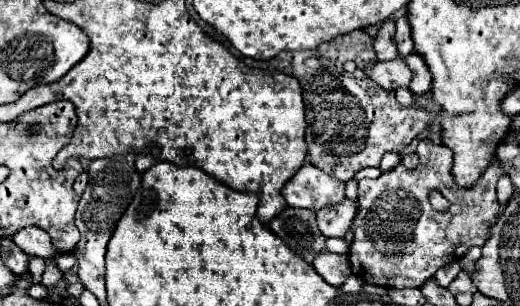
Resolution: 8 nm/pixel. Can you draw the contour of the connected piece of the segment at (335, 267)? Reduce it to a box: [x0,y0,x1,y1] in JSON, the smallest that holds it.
[312,251,352,287]

